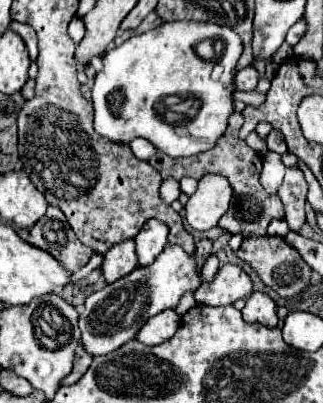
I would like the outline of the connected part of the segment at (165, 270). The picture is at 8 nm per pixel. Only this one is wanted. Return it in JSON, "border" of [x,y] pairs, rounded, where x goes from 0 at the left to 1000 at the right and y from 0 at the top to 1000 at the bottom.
{"border":[[[517,608],[511,623],[455,667],[418,667],[393,687],[282,727],[263,742],[257,772],[245,782],[257,866],[288,886],[368,866],[424,831],[461,787],[511,767],[536,767],[573,722],[604,722],[616,707],[622,692],[604,672],[604,633],[567,628],[567,618],[548,608]]]}

